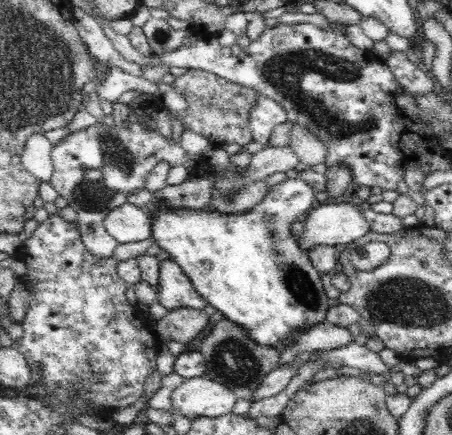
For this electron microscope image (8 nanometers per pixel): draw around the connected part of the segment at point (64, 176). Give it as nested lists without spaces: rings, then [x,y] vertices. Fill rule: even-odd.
[[[97,121],[95,124],[79,132],[72,132],[51,149],[53,172],[50,176],[50,185],[67,200],[67,205],[72,206],[77,213],[77,226],[82,234],[85,247],[96,258],[106,259],[112,257],[119,245],[103,226],[104,218],[116,207],[124,205],[128,195],[134,189],[144,189],[149,173],[161,163],[183,165],[190,169],[201,159],[201,156],[190,155],[172,136],[165,137],[157,130],[147,131],[140,128],[112,127]]]

